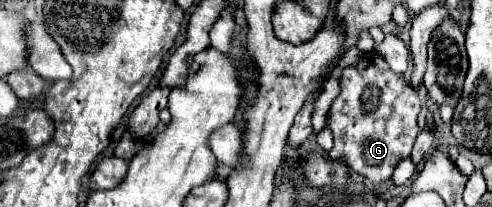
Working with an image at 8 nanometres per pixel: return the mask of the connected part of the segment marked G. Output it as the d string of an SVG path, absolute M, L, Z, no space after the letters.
M363 53L355 67L343 71L341 93L329 111L329 127L335 139L329 157L343 157L355 173L375 185L389 181L397 163L411 155L413 141L419 133L419 109L421 101L411 83L403 75L393 73L379 53Z

